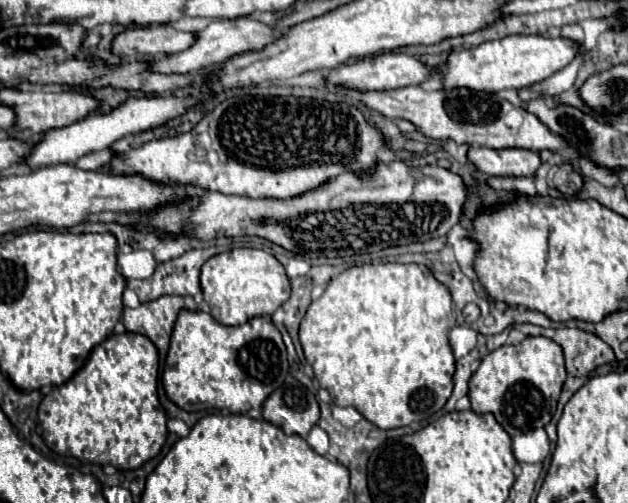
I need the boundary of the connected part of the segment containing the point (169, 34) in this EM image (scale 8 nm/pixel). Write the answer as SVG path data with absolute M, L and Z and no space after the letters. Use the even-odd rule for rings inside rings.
M151 24L131 28L113 38L111 50L117 56L167 56L177 54L195 44L195 34L175 30L169 24Z

